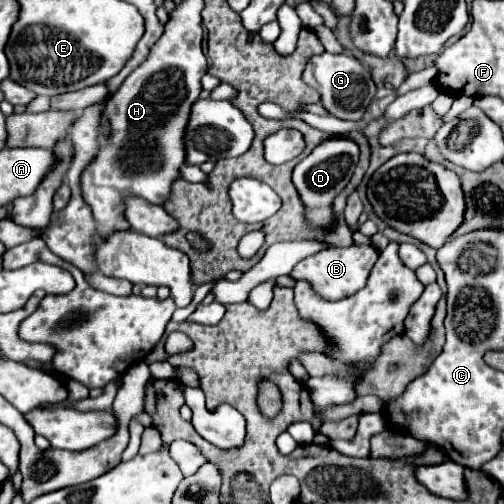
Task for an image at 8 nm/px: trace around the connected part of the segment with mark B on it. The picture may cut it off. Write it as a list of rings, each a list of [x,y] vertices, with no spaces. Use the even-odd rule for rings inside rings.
[[[352,245],[352,247],[344,247],[344,249],[324,249],[316,255],[310,255],[308,259],[302,259],[292,269],[290,275],[296,281],[304,279],[322,299],[338,301],[338,299],[354,295],[356,291],[360,291],[366,285],[366,279],[372,271],[376,259],[378,259],[378,251],[372,245]]]

